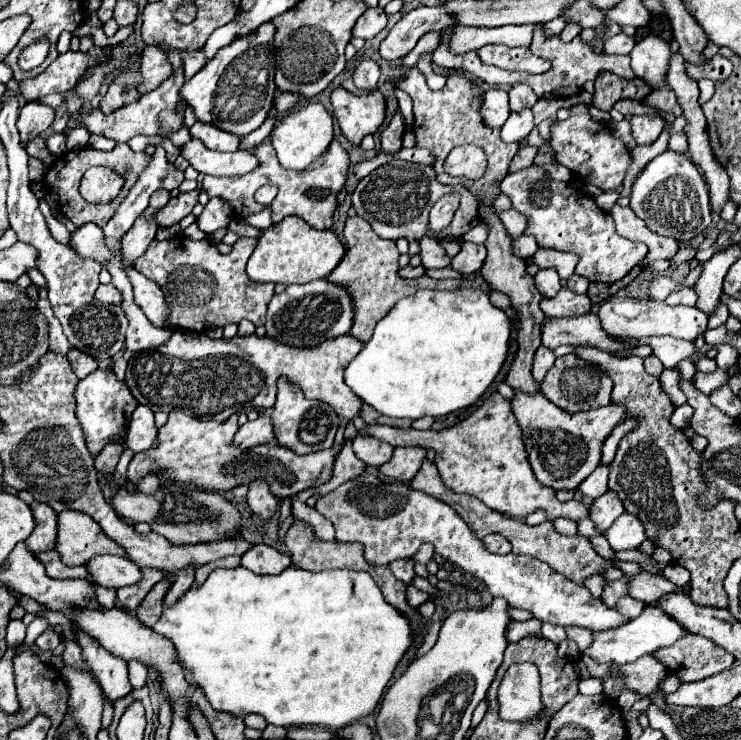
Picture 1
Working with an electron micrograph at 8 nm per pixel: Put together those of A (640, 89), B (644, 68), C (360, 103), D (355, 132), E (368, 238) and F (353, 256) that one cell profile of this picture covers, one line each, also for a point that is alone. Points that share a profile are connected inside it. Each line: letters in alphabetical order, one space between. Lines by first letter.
A
B
C D
E F

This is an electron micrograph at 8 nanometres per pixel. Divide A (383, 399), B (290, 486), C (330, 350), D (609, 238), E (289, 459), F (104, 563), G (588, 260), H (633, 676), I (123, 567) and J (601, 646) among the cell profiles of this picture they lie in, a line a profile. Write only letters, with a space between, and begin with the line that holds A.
A
B E
C
D G
F I
H
J

